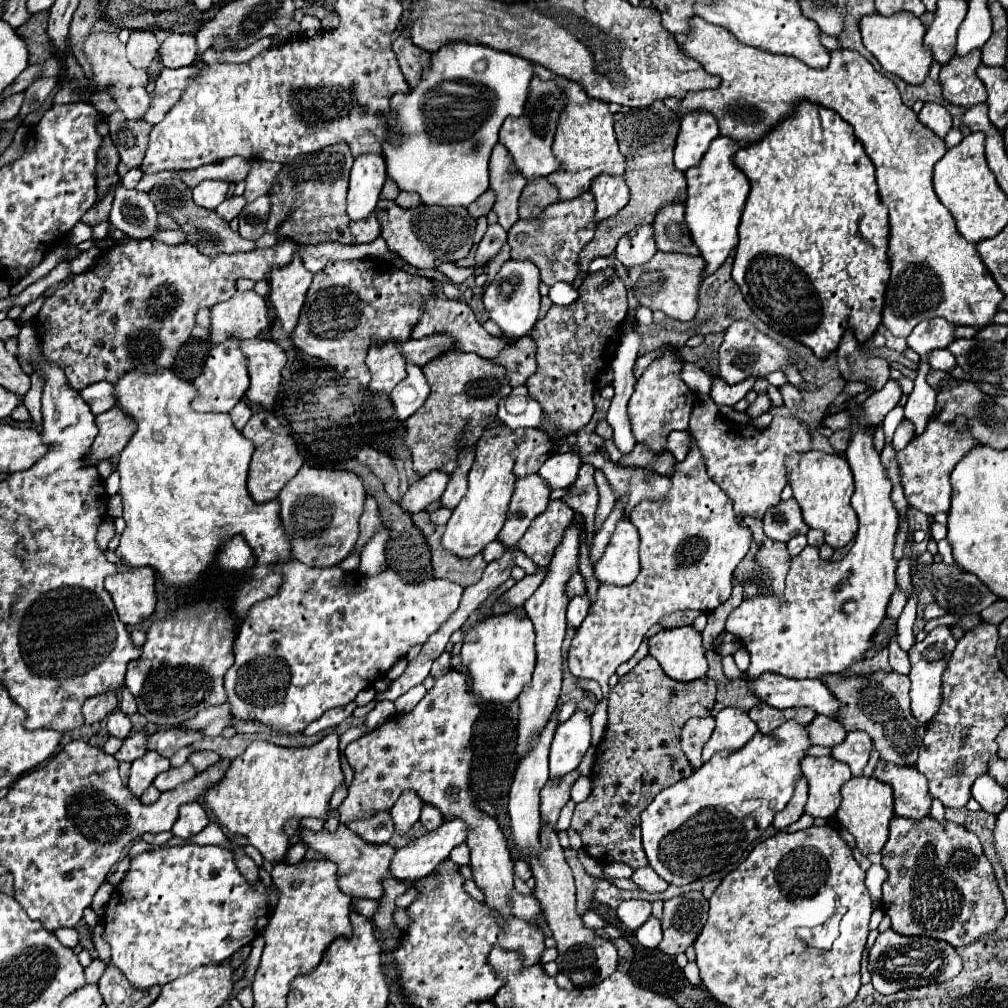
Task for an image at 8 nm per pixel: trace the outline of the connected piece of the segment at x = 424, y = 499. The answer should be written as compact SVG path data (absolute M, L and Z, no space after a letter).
M430 472L426 476L422 476L402 496L400 508L404 508L404 512L408 512L408 514L422 512L430 502L434 502L442 496L446 482L448 482L448 474L444 474L444 472Z

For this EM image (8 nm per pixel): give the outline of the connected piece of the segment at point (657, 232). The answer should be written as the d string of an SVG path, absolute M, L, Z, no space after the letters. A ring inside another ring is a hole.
M680 202L664 204L664 208L660 208L652 224L656 246L662 252L682 252L682 254L698 256L698 248L692 244L686 224L682 234L682 222L684 222L684 206ZM682 236L684 236L684 244L680 242Z

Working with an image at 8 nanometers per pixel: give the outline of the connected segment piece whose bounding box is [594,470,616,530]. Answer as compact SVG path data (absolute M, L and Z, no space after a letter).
M596 470L594 474L596 478L596 486L598 486L598 492L600 492L600 502L598 502L598 510L596 510L596 528L600 530L602 528L602 522L606 520L606 516L612 512L616 500L614 500L614 494L608 486L608 480L606 476L602 474L602 470Z

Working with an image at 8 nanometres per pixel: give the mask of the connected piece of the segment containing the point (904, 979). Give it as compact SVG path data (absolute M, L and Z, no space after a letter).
M890 928L888 932L878 934L876 944L870 950L868 970L870 970L872 986L876 988L876 992L888 996L908 988L948 982L960 974L962 960L956 948L950 946L948 942L926 938L926 936L902 936Z

